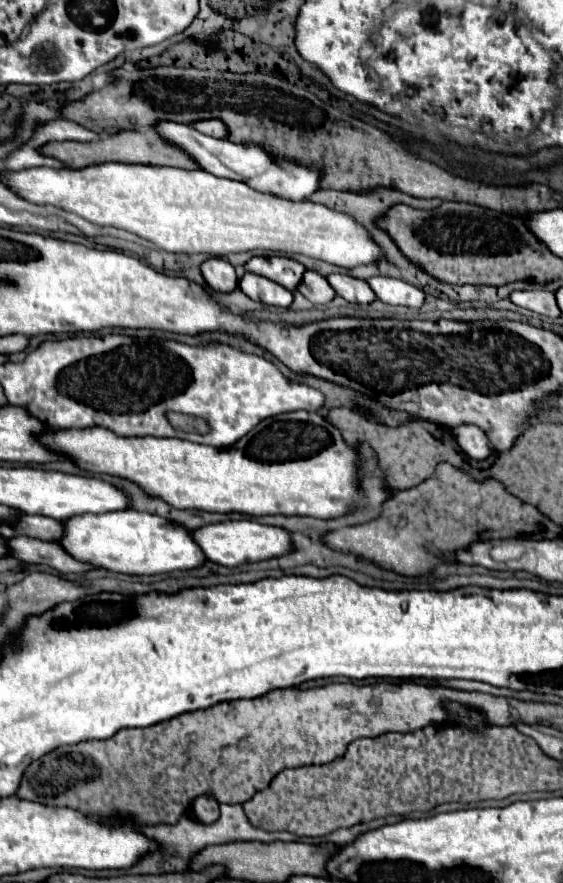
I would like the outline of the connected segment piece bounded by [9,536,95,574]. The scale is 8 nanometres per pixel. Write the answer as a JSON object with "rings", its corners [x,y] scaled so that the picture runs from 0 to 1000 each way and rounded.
{"rings":[[[27,607],[27,612],[16,612],[16,621],[27,632],[55,639],[83,639],[105,648],[133,648],[151,650],[158,646],[169,646],[165,639],[140,636],[105,616],[105,614],[76,614],[76,612],[55,612],[52,607]]]}

